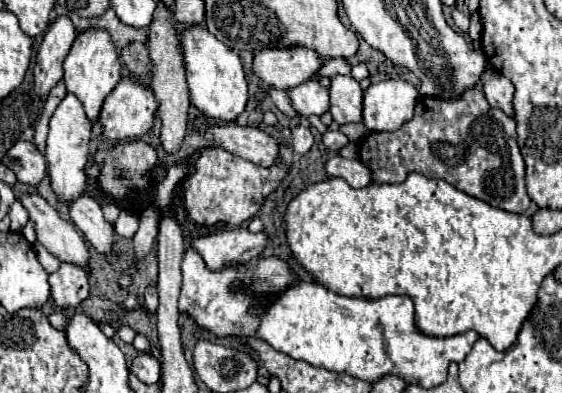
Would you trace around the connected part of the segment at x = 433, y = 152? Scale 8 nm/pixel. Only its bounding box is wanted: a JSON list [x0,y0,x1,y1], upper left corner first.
[359,88,531,214]

